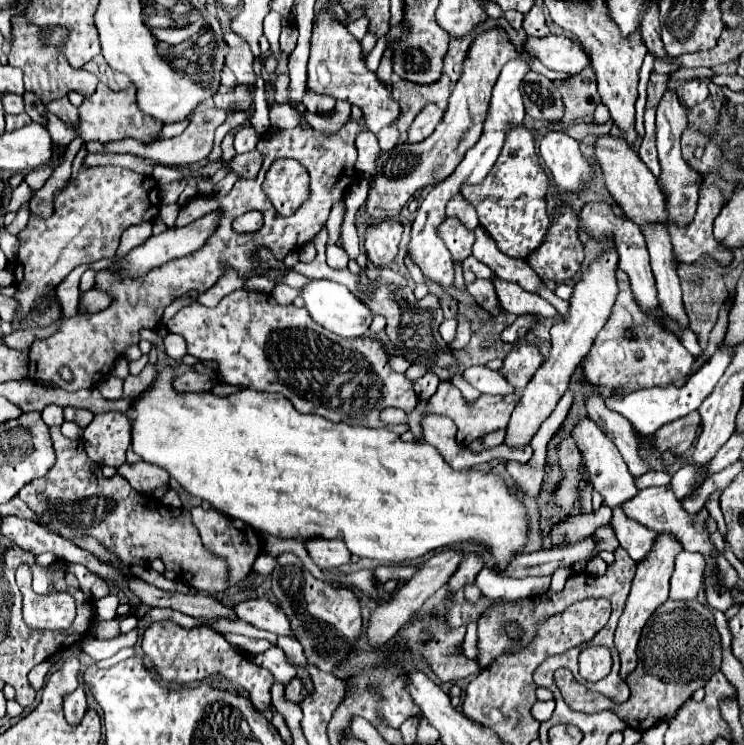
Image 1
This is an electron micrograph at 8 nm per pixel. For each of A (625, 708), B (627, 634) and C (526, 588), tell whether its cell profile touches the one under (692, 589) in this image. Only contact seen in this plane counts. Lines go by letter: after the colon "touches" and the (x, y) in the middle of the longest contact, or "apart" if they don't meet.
A: touches (682, 599)
B: touches (671, 573)
C: apart

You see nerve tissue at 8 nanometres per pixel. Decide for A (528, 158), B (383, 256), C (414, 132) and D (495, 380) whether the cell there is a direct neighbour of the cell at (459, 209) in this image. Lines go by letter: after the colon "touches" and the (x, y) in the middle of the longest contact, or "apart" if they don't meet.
A: touches (473, 205)
B: apart
C: apart
D: apart

